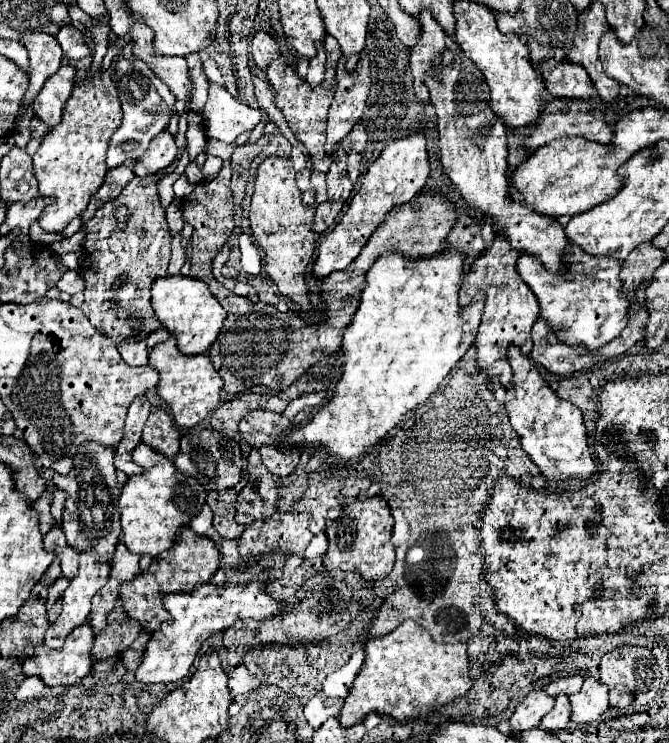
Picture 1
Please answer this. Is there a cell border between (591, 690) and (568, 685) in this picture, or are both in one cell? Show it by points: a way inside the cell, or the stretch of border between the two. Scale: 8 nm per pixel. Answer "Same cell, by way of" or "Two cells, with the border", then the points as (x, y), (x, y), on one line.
Two cells, with the border (569, 696), (580, 691), (584, 679)

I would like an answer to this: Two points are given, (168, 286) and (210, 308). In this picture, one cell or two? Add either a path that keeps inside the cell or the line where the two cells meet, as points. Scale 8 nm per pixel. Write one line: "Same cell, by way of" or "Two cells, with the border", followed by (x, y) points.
Same cell, by way of (190, 293)

